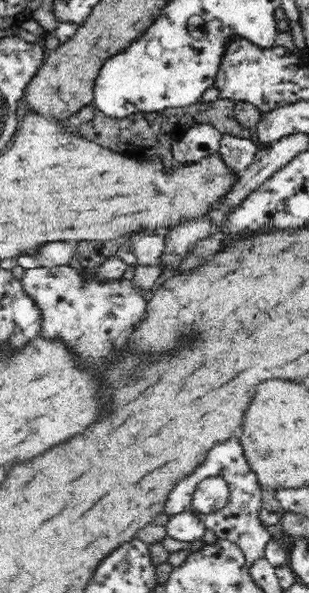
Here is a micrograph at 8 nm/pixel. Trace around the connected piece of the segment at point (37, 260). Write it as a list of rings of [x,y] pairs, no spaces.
[[[57,242],[57,244],[47,244],[33,254],[21,256],[17,258],[19,266],[25,270],[30,268],[47,267],[51,268],[59,265],[67,265],[68,262],[75,256],[75,248],[71,248],[69,242]]]

